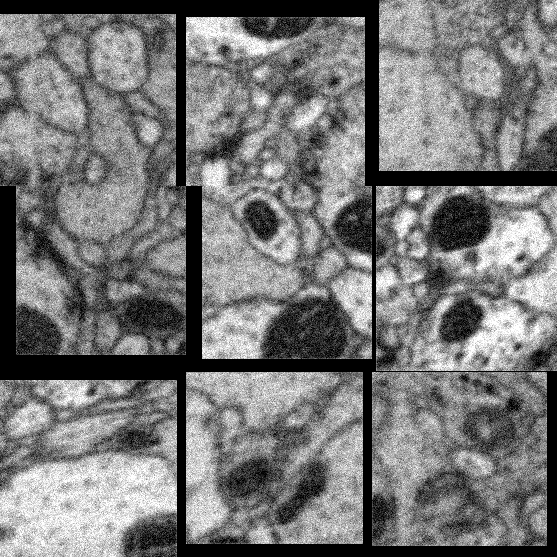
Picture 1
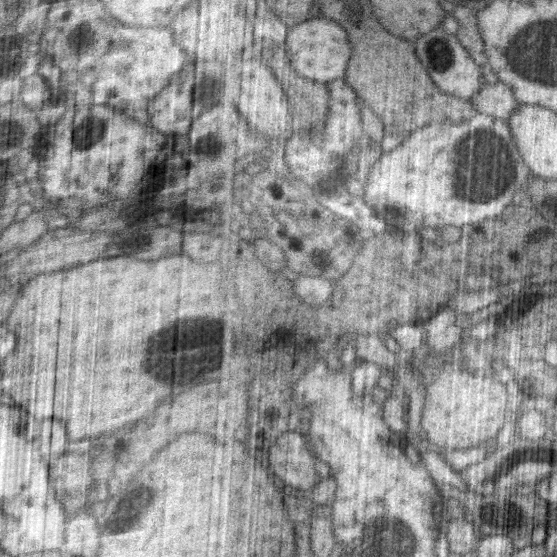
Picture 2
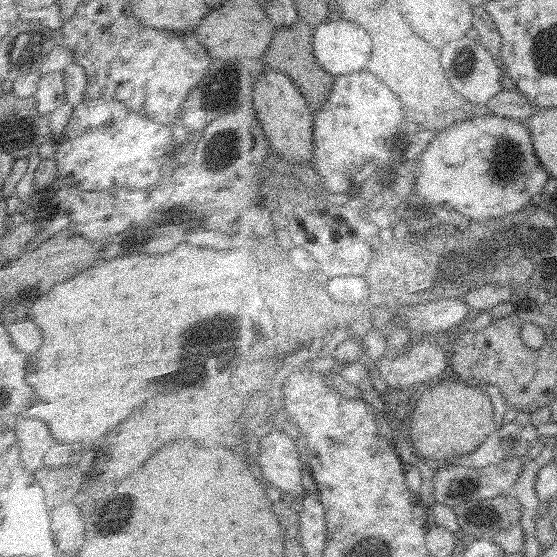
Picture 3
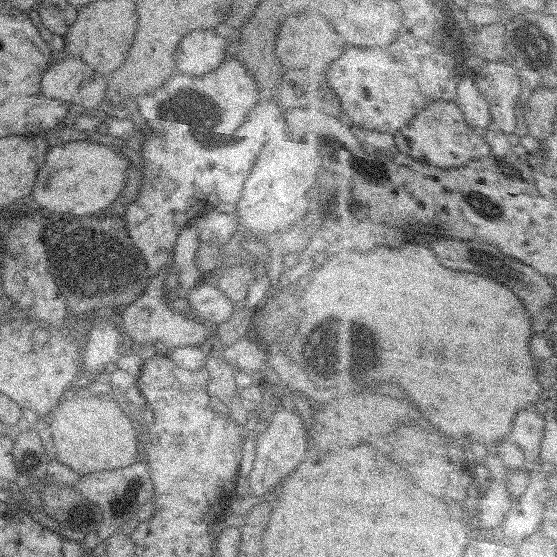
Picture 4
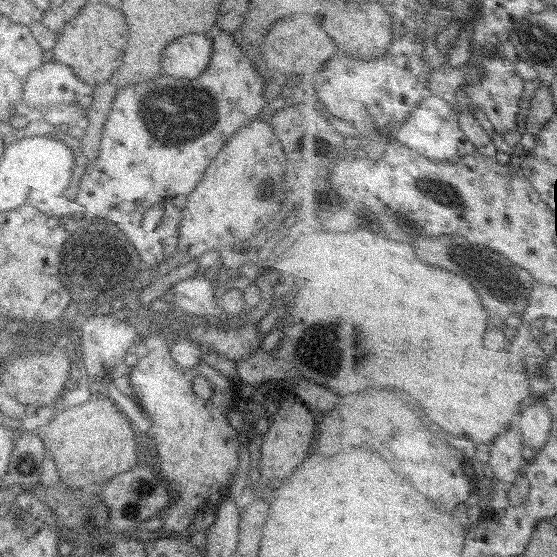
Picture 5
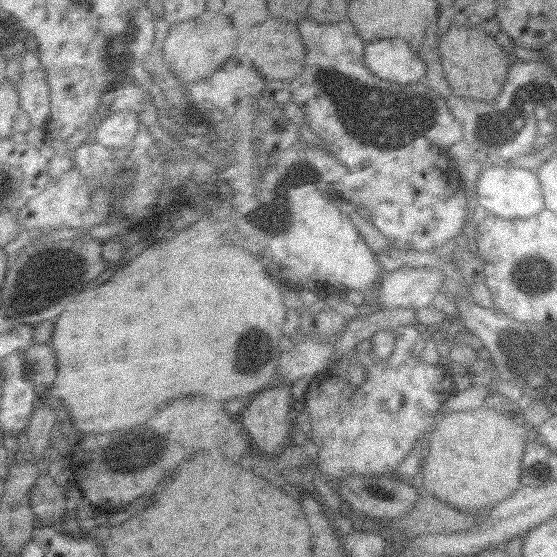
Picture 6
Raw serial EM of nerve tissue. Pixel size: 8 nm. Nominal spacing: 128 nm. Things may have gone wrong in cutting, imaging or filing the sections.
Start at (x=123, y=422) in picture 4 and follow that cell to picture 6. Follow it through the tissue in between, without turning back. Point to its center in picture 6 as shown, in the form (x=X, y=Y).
(x=474, y=457)

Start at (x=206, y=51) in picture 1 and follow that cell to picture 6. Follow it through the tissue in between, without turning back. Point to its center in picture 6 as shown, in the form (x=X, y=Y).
(x=512, y=193)

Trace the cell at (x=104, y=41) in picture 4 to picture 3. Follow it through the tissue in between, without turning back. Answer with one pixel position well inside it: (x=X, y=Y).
(x=437, y=15)

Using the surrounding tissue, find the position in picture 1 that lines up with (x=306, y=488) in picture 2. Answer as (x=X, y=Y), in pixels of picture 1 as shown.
(x=499, y=101)

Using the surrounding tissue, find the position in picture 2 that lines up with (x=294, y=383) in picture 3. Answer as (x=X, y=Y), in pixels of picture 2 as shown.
(x=310, y=380)

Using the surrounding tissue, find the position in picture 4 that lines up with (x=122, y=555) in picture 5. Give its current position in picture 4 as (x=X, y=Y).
(x=119, y=554)

